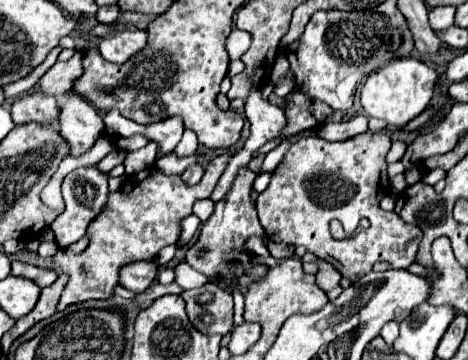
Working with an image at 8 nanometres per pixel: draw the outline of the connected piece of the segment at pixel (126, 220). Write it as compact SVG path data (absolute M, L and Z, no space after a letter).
M228 153L212 159L198 185L186 185L180 175L166 175L156 167L126 177L124 187L110 193L106 209L94 219L92 227L88 227L88 249L80 255L64 251L56 253L54 265L62 273L70 275L56 311L90 299L110 299L118 285L118 273L124 265L134 261L152 261L162 247L176 245L180 237L180 221L192 213L192 205L196 201L210 197L228 161Z

